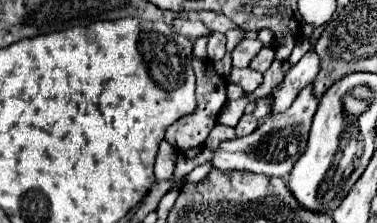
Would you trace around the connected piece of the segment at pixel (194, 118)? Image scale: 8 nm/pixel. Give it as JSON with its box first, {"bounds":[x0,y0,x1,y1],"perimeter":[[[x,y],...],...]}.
{"bounds":[166,60,228,150],"perimeter":[[[192,60],[192,68],[194,68],[194,74],[196,74],[196,100],[198,100],[198,106],[196,106],[196,110],[192,114],[182,116],[180,120],[176,120],[174,124],[170,124],[166,128],[166,140],[176,150],[188,150],[188,148],[194,148],[194,146],[202,146],[206,136],[208,136],[208,132],[216,124],[220,108],[226,102],[226,84],[228,82],[222,76],[216,74],[212,64],[210,62],[202,62],[202,60]]]}

